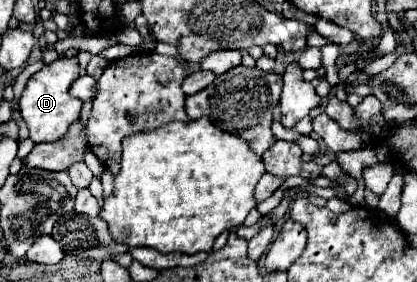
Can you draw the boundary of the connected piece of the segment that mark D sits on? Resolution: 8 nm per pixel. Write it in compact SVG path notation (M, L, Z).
M64 57L64 59L56 59L52 65L42 67L38 73L34 73L22 93L22 97L18 99L20 103L20 111L22 117L30 129L30 139L34 143L52 143L58 141L66 135L68 127L78 119L80 109L82 109L82 101L72 97L68 93L70 85L78 79L78 59L72 57Z

